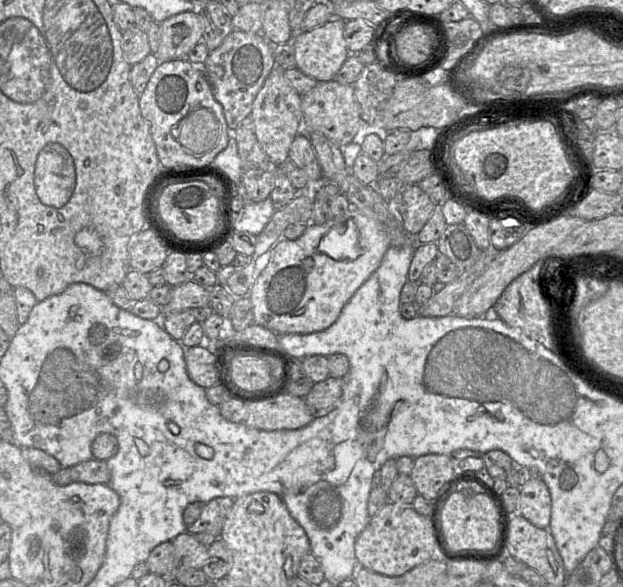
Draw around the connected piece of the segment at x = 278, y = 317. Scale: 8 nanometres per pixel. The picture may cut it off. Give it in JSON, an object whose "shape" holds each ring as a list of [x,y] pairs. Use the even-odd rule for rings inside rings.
{"shape":[[[350,202],[344,215],[332,217],[321,225],[307,224],[305,232],[299,238],[283,239],[271,249],[269,263],[248,294],[253,306],[254,323],[277,334],[307,334],[327,329],[338,319],[357,289],[378,268],[388,247],[381,225]]]}

